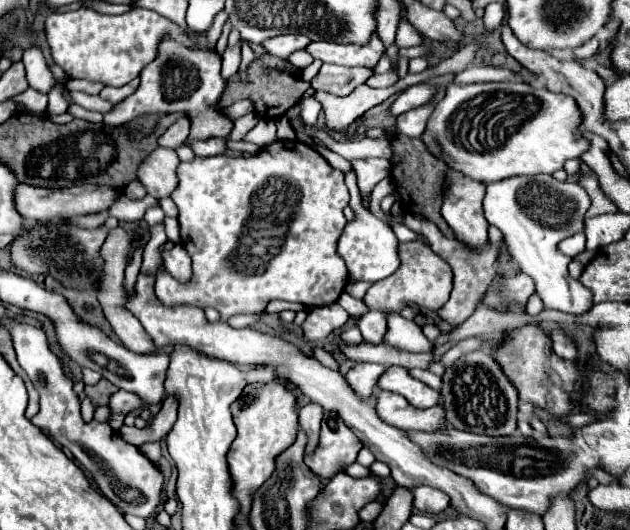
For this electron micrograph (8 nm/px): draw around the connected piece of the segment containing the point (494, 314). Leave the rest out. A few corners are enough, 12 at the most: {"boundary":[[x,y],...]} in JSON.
{"boundary":[[480,305],[434,347],[466,337],[498,333],[526,323],[526,315]]}

